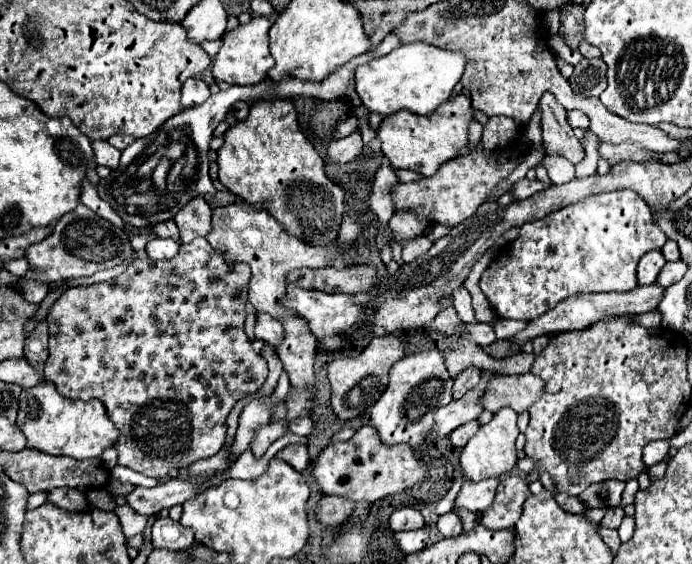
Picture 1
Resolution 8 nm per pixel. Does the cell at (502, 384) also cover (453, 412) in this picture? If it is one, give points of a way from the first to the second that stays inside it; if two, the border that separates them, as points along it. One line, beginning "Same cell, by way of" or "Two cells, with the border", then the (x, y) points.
Two cells, with the border (483, 410), (483, 407), (479, 404), (479, 400), (481, 400), (483, 392), (486, 390), (487, 382), (490, 380), (490, 377), (495, 372)

